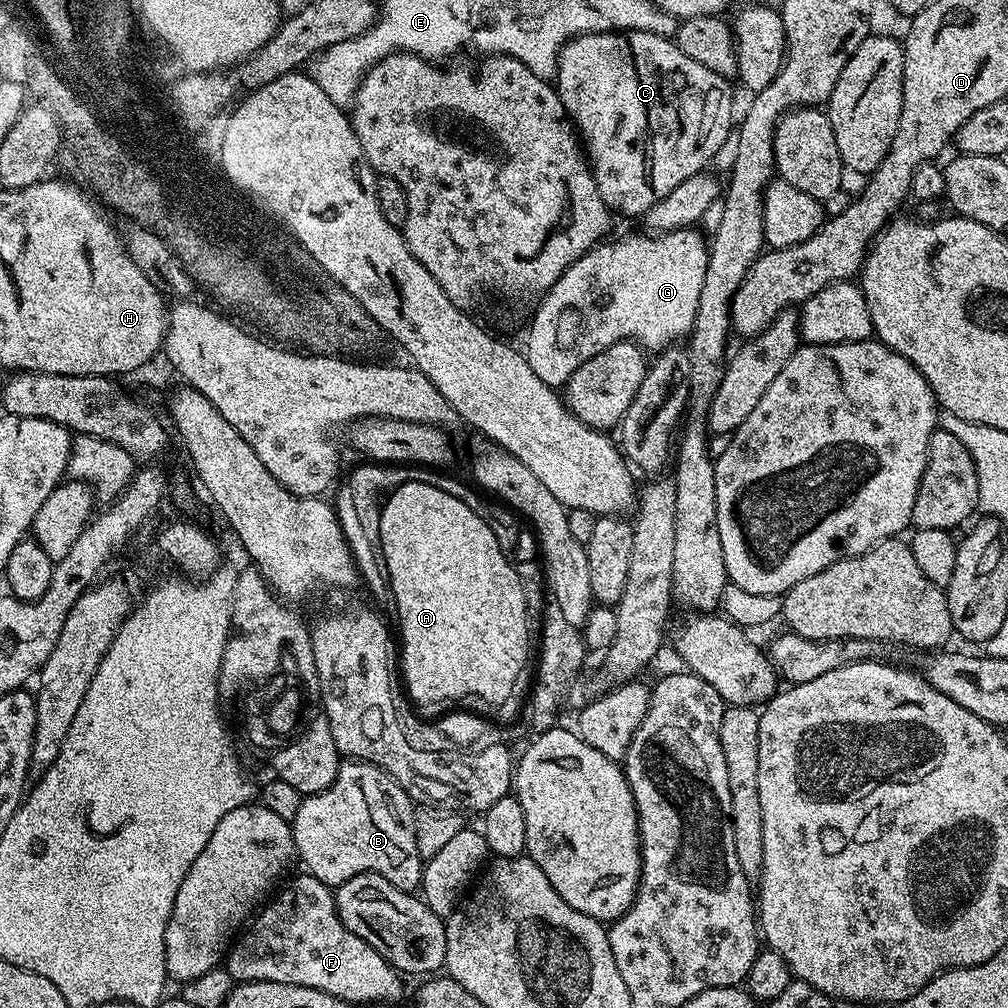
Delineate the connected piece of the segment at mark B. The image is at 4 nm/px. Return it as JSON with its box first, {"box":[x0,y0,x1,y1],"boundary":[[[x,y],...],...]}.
{"box":[291,759,422,893],"boundary":[[[349,759],[341,763],[334,782],[326,790],[305,796],[291,820],[295,855],[305,864],[307,875],[329,886],[339,886],[363,872],[386,878],[398,890],[415,893],[422,884],[422,861],[414,842],[414,805],[410,797],[381,768],[365,760]]]}

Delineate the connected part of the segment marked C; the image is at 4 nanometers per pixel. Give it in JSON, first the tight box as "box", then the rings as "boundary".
{"box":[554,32,734,216],"boundary":[[[587,32],[581,36],[573,36],[560,48],[556,56],[556,75],[554,87],[560,95],[562,106],[568,112],[568,118],[572,121],[583,147],[586,149],[586,159],[592,169],[592,176],[596,179],[598,194],[602,194],[604,201],[608,203],[613,213],[621,212],[624,216],[638,216],[646,214],[653,208],[674,186],[682,186],[686,178],[705,171],[715,161],[718,154],[718,146],[726,142],[728,133],[733,131],[734,116],[732,120],[732,88],[727,79],[714,70],[706,70],[694,58],[686,58],[682,50],[669,37],[650,34],[649,32]]]}

